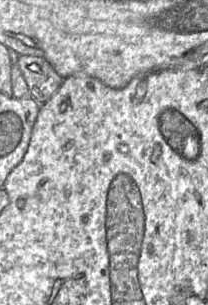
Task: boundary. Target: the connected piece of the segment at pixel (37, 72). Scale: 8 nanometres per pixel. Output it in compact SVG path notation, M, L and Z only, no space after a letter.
M19 55L17 60L30 96L39 104L45 103L60 88L63 78L43 58Z

